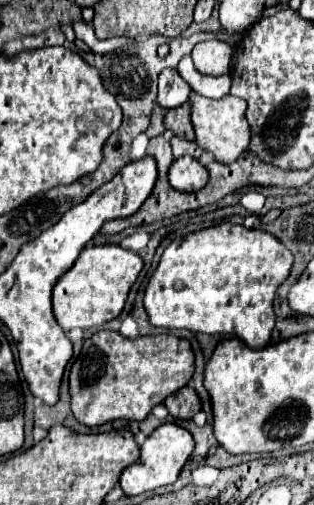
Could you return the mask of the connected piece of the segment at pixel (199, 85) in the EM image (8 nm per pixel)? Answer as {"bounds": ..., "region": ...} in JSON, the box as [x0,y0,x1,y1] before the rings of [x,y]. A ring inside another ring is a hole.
{"bounds":[177,55,231,99],"region":[[[191,55],[183,57],[177,65],[177,73],[181,79],[191,87],[191,91],[197,91],[203,97],[211,99],[221,99],[223,95],[229,93],[231,87],[231,77],[229,75],[219,75],[219,77],[203,77],[195,67]]]}

